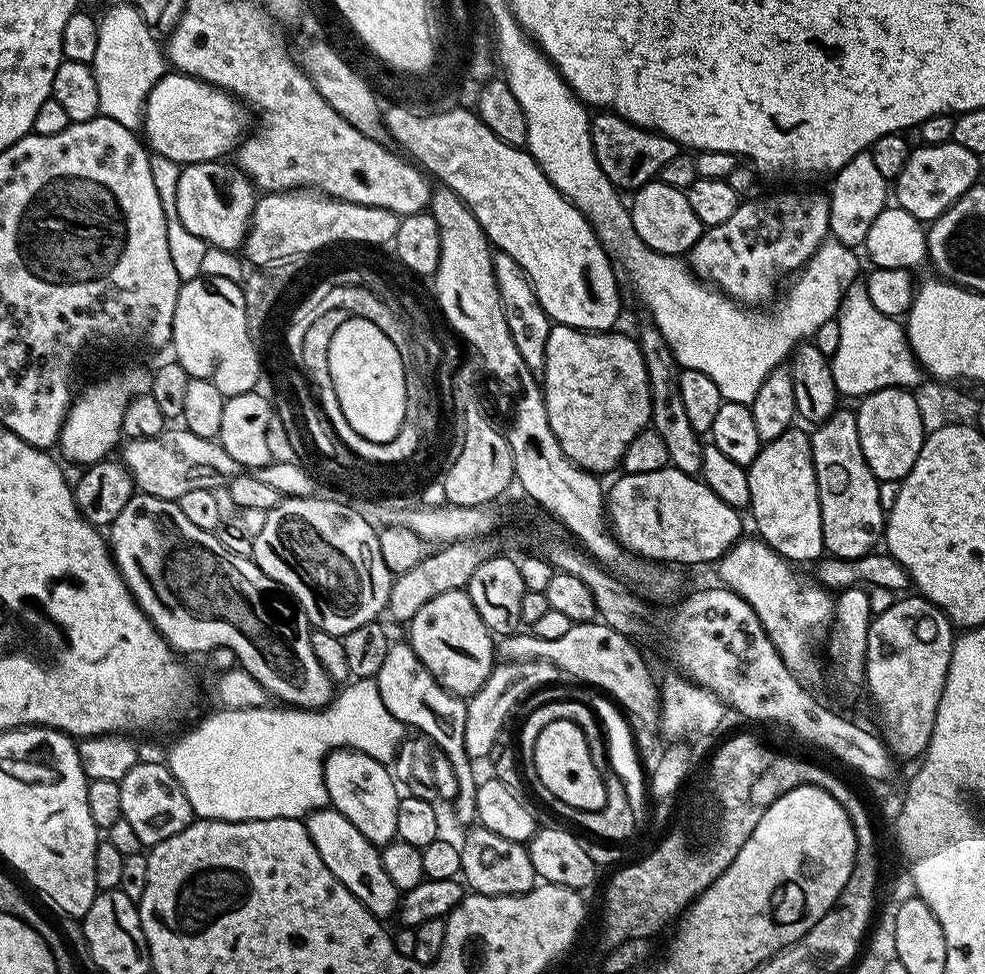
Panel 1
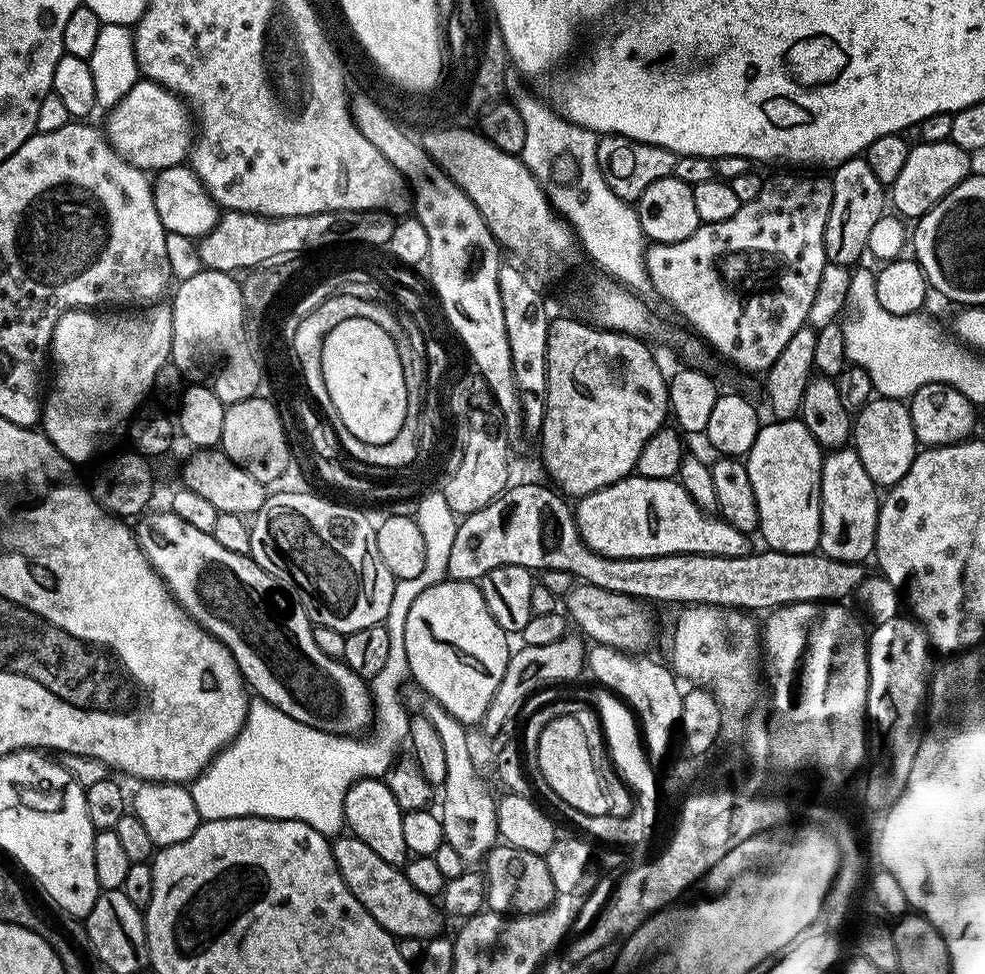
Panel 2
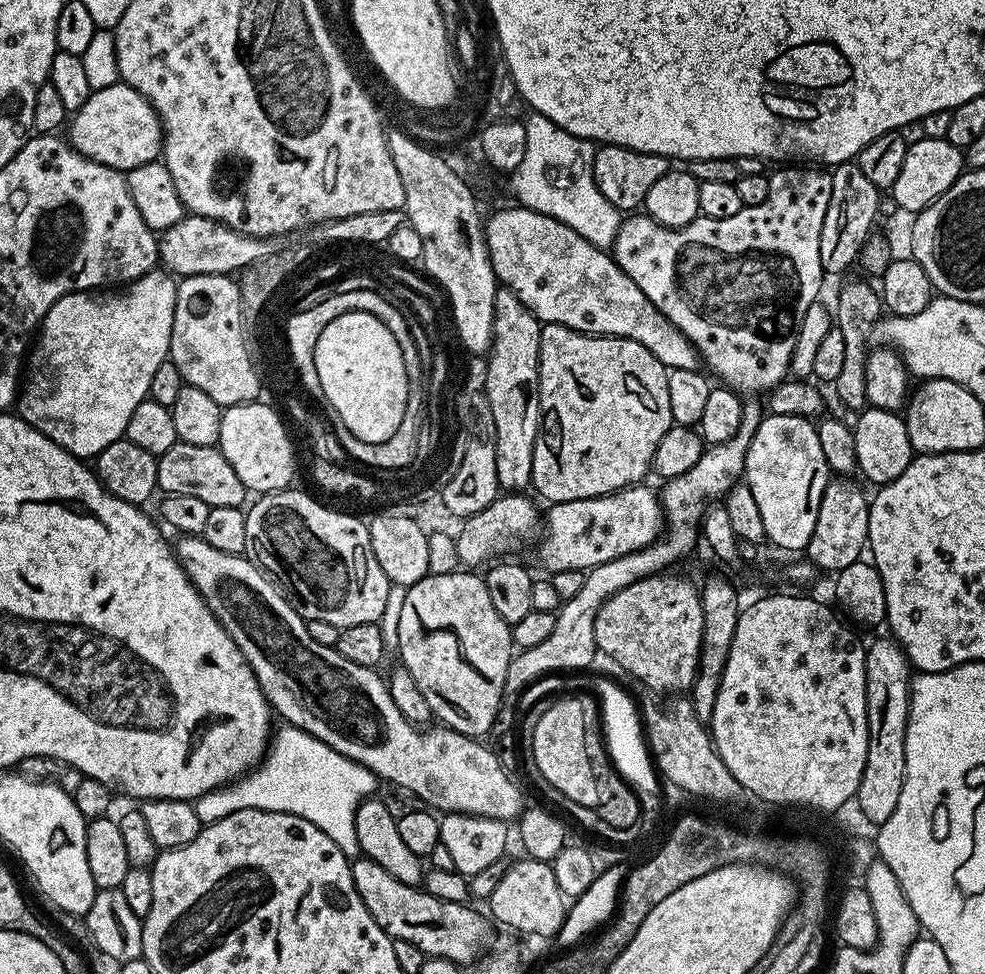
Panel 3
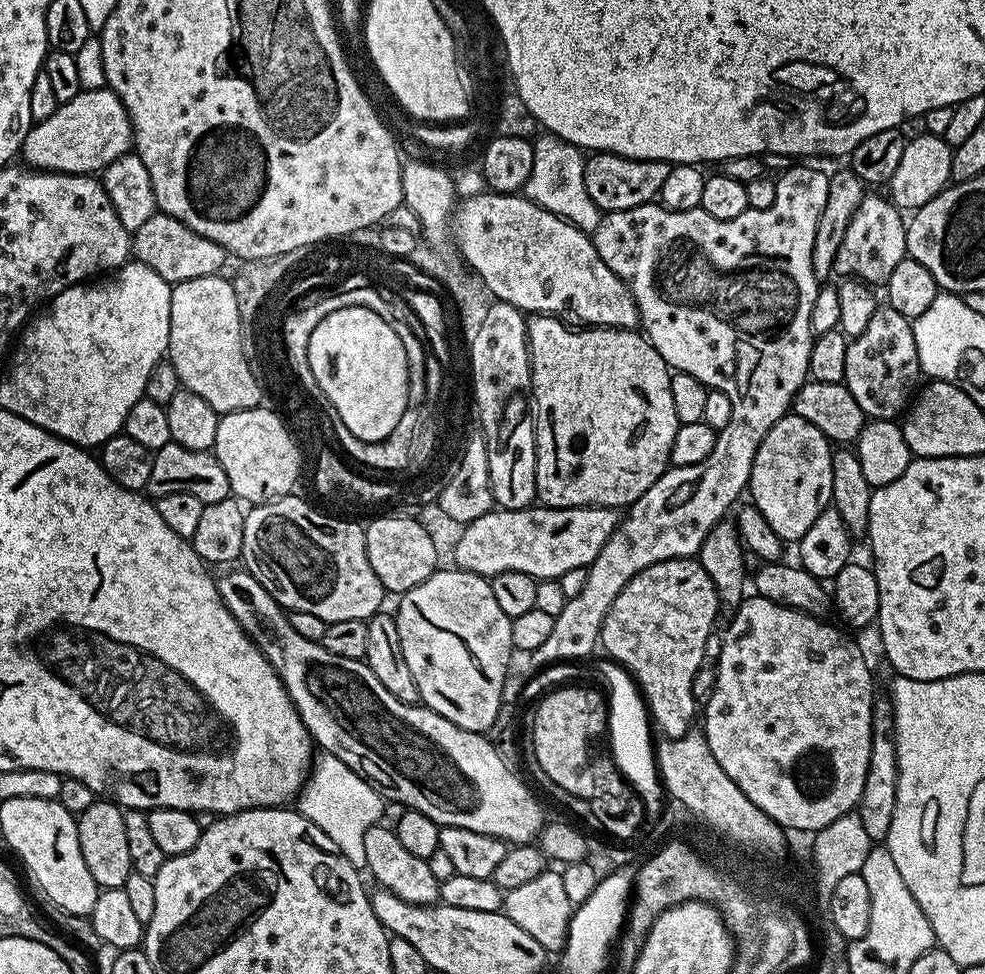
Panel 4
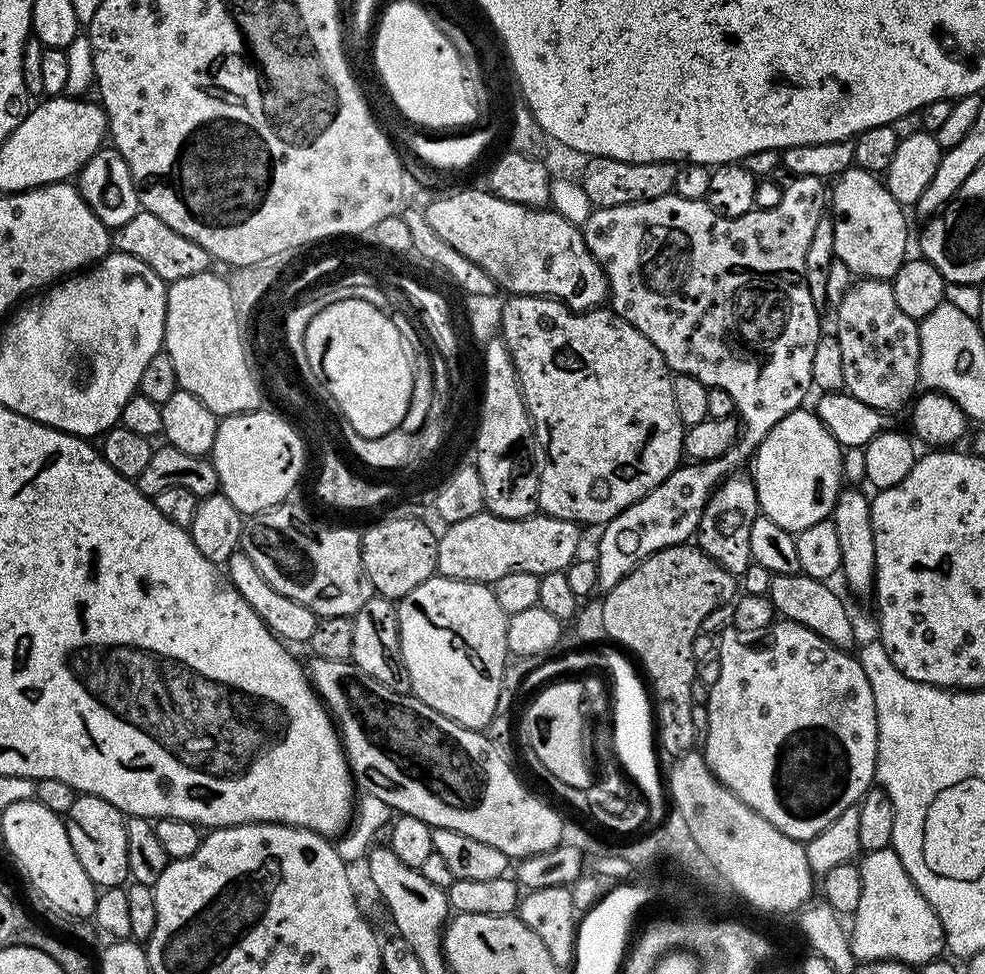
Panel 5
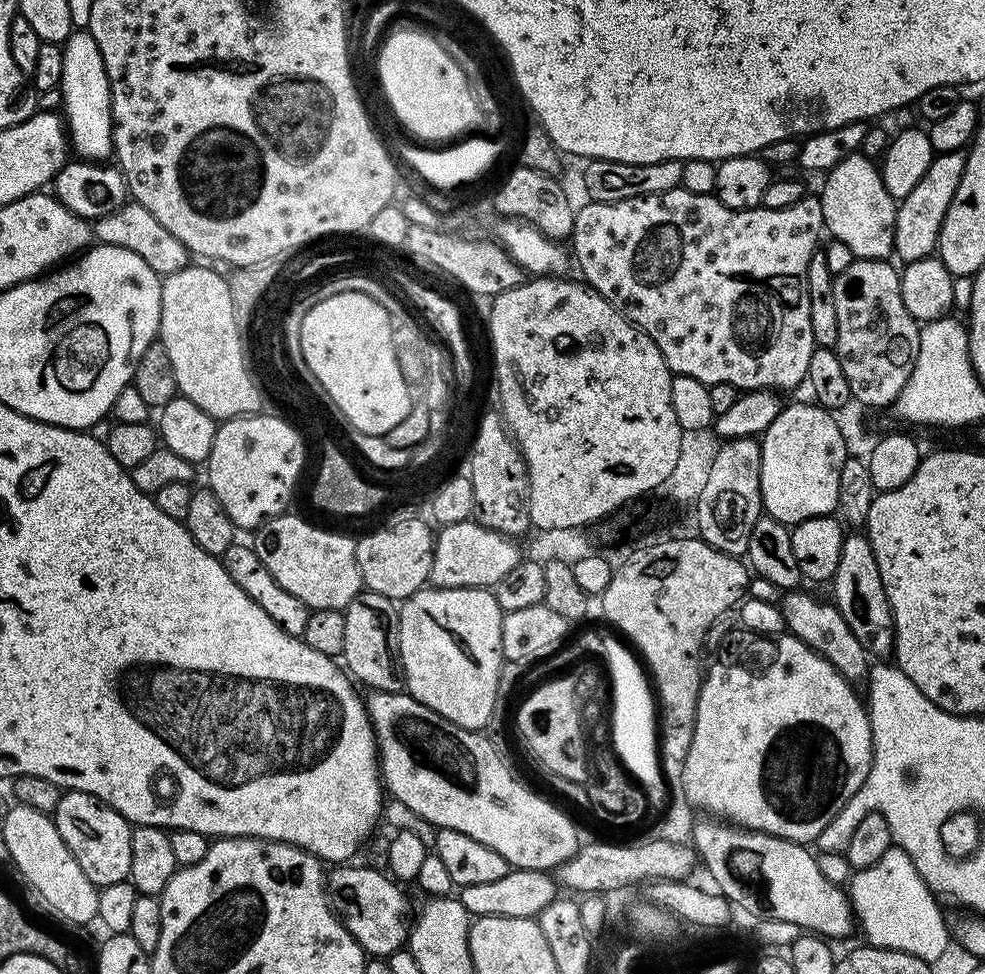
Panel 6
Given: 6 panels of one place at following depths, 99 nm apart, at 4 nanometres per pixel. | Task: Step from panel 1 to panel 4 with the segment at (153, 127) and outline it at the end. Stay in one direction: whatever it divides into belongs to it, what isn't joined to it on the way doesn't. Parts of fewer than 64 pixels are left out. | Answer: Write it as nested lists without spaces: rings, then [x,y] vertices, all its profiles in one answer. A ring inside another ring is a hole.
[[[105,86],[85,88],[70,102],[60,104],[50,118],[37,120],[22,149],[23,163],[42,172],[67,172],[69,176],[103,173],[118,158],[133,151],[132,123],[120,95]]]

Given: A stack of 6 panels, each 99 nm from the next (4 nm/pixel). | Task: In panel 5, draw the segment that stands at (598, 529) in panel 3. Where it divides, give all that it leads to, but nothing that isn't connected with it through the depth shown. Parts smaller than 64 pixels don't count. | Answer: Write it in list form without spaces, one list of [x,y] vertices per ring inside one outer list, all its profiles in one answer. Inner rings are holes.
[[[485,510],[474,514],[474,518],[462,518],[462,522],[447,525],[445,533],[436,542],[436,572],[446,578],[489,586],[495,584],[498,578],[502,578],[502,574],[510,574],[514,570],[526,570],[538,577],[548,572],[562,572],[577,559],[580,532],[581,525],[574,523],[573,520],[543,514],[528,516],[525,520],[507,520]]]

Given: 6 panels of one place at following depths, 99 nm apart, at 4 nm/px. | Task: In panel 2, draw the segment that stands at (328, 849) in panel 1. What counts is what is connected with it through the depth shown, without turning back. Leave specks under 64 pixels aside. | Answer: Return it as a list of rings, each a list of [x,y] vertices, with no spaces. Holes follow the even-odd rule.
[[[351,834],[337,835],[331,845],[337,870],[354,898],[358,898],[358,902],[371,914],[374,922],[381,924],[397,938],[431,938],[441,935],[443,928],[440,927],[445,920],[441,909],[429,897],[414,890],[414,886],[410,886],[410,882],[405,879],[403,871],[397,865],[382,862],[382,858],[378,858],[378,854],[374,854],[374,850],[366,846],[366,842]]]

